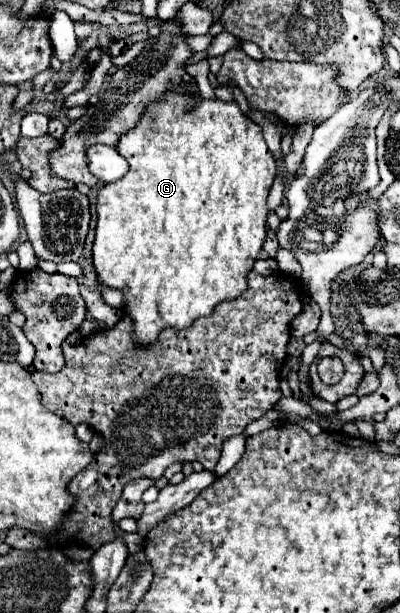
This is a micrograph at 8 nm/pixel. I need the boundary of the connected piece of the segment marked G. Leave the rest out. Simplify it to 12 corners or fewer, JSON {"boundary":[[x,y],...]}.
{"boundary":[[174,88],[98,192],[138,348],[246,290],[276,162]]}

